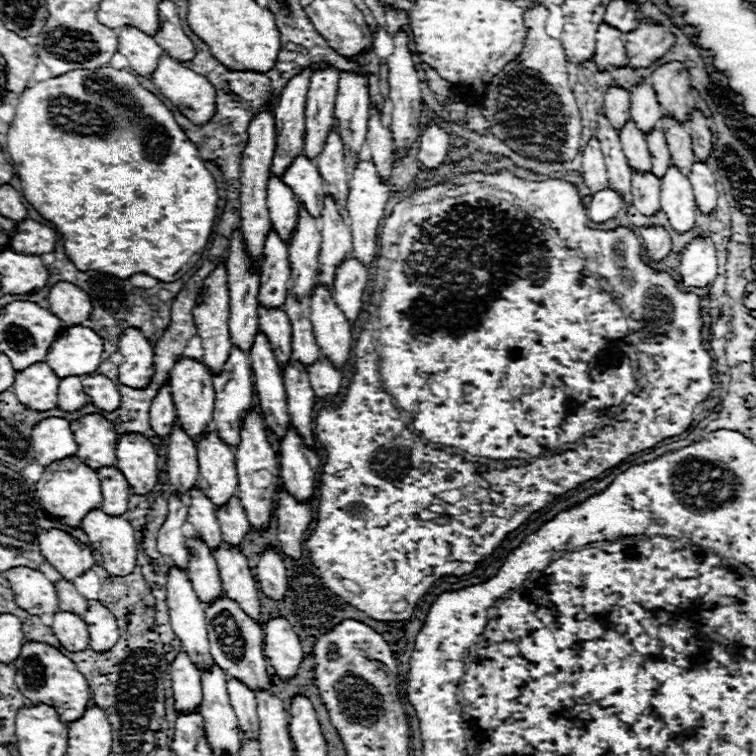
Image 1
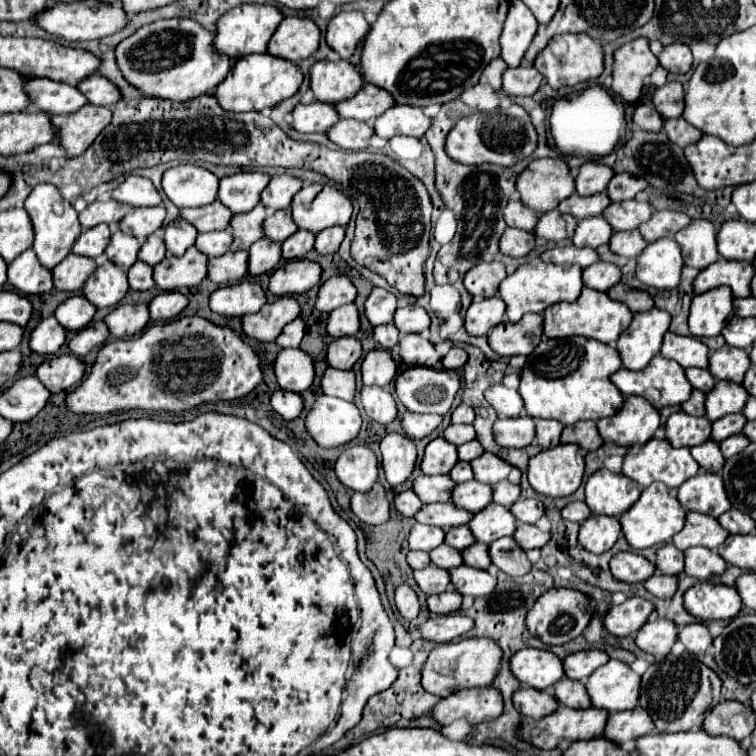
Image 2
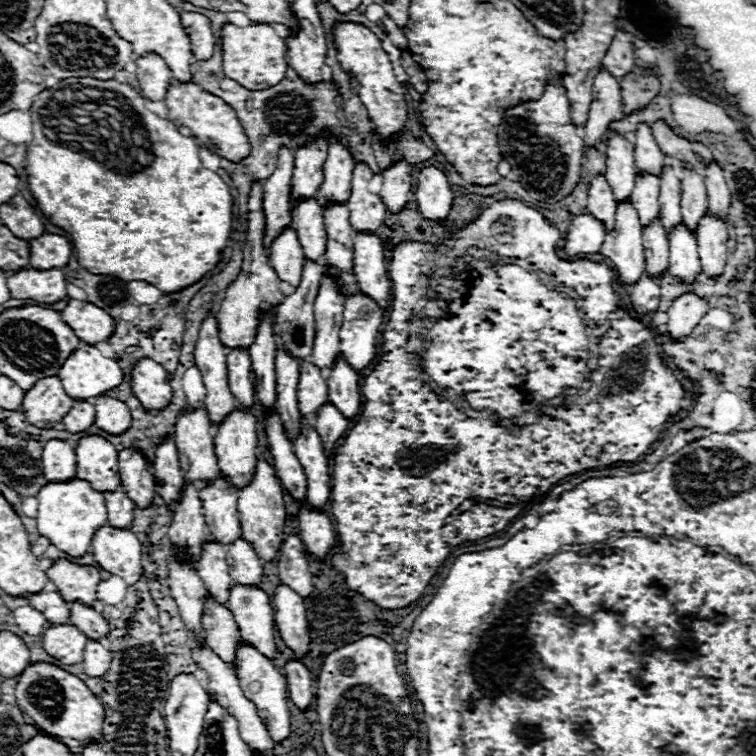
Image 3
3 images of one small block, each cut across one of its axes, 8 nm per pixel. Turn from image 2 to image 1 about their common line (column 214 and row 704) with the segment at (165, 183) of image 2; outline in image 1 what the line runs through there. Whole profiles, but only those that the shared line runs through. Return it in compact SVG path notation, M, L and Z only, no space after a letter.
M178 652L172 662L172 690L176 700L176 710L196 710L202 700L200 672L186 652Z

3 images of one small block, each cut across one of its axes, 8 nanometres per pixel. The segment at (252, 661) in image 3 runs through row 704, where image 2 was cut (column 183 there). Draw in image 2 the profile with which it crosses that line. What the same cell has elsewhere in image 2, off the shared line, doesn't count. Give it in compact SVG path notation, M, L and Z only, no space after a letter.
M196 246L186 250L186 256L166 256L154 266L154 282L160 290L174 292L180 288L198 286L206 278L208 258L196 250Z

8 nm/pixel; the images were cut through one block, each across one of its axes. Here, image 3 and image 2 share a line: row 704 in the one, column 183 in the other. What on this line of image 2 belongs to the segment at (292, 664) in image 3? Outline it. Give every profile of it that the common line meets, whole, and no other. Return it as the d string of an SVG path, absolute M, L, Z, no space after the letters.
M160 292L148 304L150 320L172 320L188 306L188 298L180 292Z

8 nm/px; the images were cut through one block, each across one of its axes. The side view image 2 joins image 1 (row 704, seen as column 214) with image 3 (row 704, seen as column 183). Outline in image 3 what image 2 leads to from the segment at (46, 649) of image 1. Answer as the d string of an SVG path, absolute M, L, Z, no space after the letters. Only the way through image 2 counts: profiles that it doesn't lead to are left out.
M30 664L18 676L16 702L28 724L36 726L40 732L56 738L58 742L64 742L68 750L72 750L72 754L82 754L88 742L102 742L104 738L104 706L100 704L100 700L80 678L64 672L54 664Z

